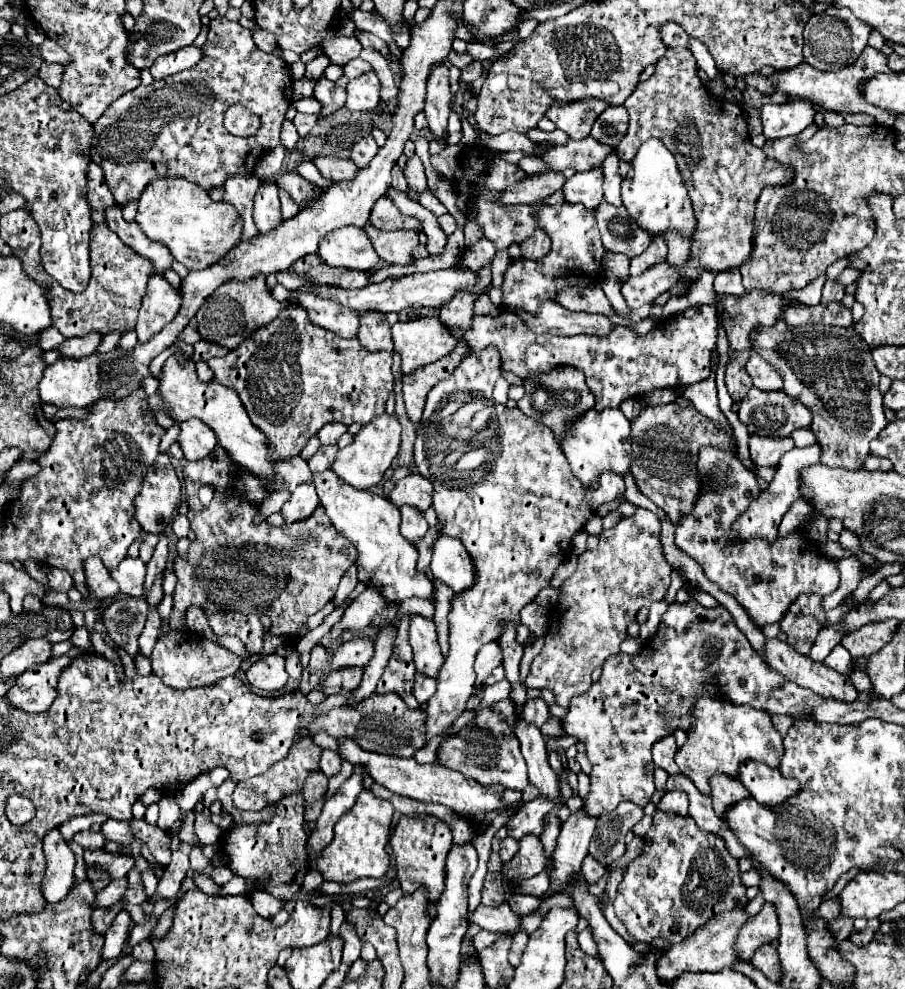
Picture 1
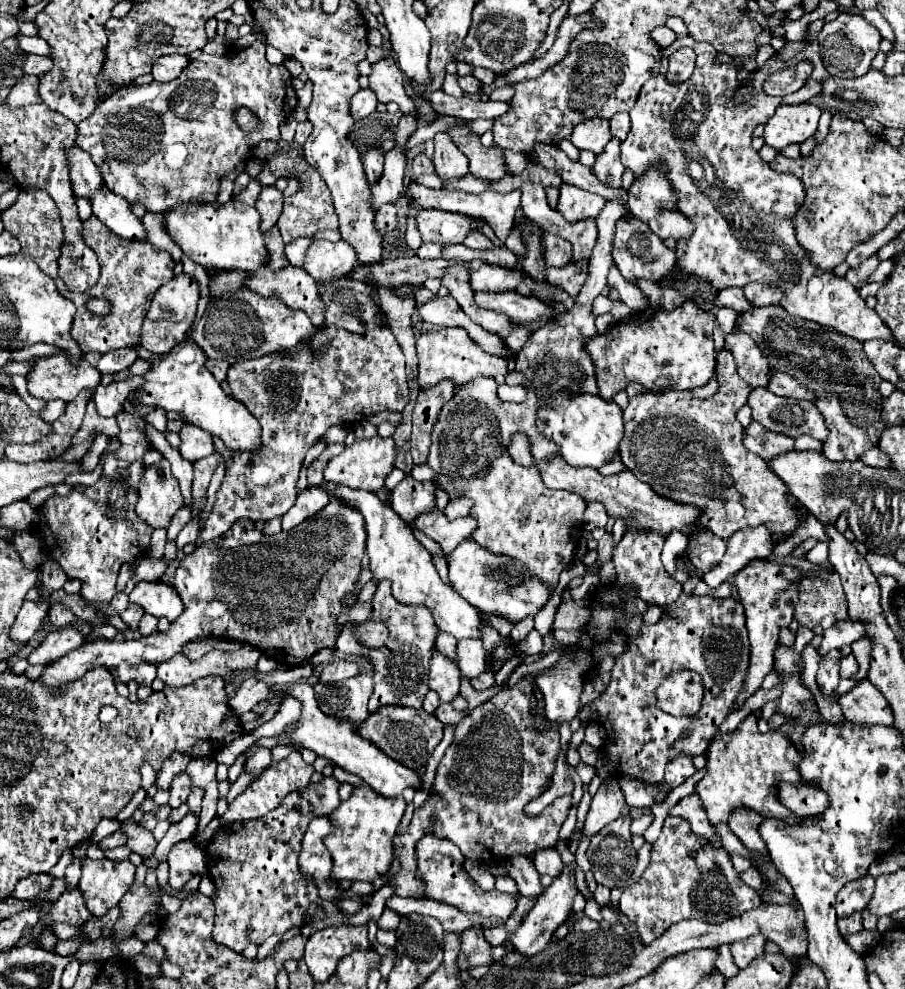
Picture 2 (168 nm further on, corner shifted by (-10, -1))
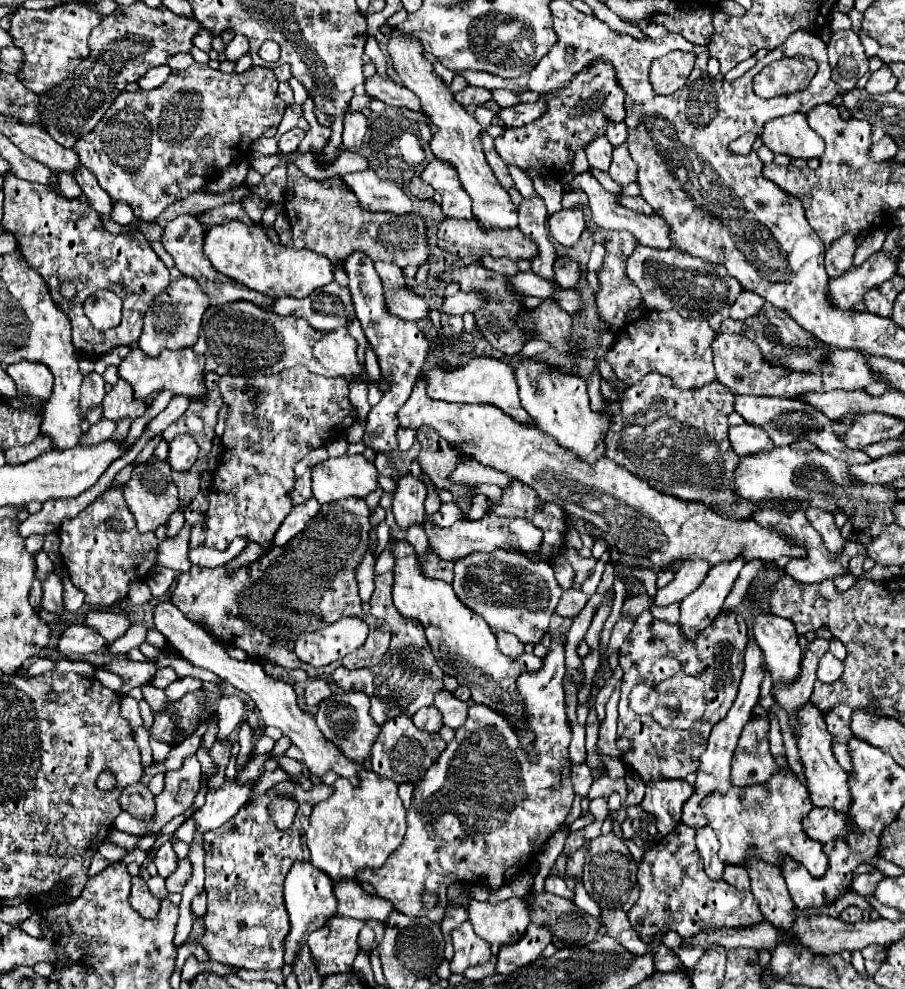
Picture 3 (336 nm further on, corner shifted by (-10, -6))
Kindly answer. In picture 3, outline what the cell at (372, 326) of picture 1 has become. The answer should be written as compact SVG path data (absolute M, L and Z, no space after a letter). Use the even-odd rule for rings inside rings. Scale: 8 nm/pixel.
M333 281L321 289L315 289L305 299L281 297L277 299L273 311L279 315L303 317L319 331L335 331L349 327L353 321L353 299L347 287Z

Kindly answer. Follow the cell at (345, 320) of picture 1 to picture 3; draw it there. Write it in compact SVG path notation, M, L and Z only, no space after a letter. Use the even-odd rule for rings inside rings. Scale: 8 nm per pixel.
M179 215L177 219L169 221L167 227L163 229L163 247L173 255L175 259L175 267L183 273L183 275L191 275L193 279L199 281L199 285L203 287L203 291L207 293L211 305L225 305L225 303L231 303L231 301L253 301L255 305L259 305L261 309L265 311L271 311L271 307L275 305L275 297L269 297L269 295L263 295L259 291L253 291L249 287L241 287L241 283L235 283L233 279L225 277L225 275L219 275L219 271L209 263L207 257L203 257L203 251L201 251L201 245L203 245L203 223L199 223L199 215Z

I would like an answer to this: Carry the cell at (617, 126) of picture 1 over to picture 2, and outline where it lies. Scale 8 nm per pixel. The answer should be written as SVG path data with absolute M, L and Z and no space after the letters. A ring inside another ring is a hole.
M619 112L611 118L611 134L619 140L625 140L627 138L627 132L629 132L629 114L627 112Z

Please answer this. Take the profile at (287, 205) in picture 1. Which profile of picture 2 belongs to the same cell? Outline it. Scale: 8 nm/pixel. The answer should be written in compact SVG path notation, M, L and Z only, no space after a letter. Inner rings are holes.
M307 168L305 172L293 170L291 176L297 178L301 186L299 186L299 190L293 196L285 198L283 214L277 220L277 226L279 226L281 236L283 236L283 242L295 240L295 238L313 238L319 230L325 230L325 228L337 230L337 214L333 210L333 200L331 200L331 194L327 190L327 184L319 176L319 172L313 170L313 168Z

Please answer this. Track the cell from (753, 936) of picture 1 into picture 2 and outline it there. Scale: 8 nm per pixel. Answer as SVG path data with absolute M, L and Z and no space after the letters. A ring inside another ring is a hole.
M761 934L745 938L745 940L739 940L739 942L733 942L731 944L731 954L733 954L733 960L735 960L737 968L739 970L747 968L751 964L751 960L755 960L759 954L763 954L765 942L767 940Z

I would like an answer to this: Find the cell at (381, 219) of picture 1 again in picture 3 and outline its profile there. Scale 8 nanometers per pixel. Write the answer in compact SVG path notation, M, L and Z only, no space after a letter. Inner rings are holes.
M475 217L473 219L445 219L437 231L437 245L443 251L459 255L459 257L493 255L493 257L509 257L511 261L517 261L517 259L531 259L533 255L537 255L535 243L531 243L531 239L523 237L523 233L517 227L503 229L503 231L501 229L483 229L483 227L479 227Z

